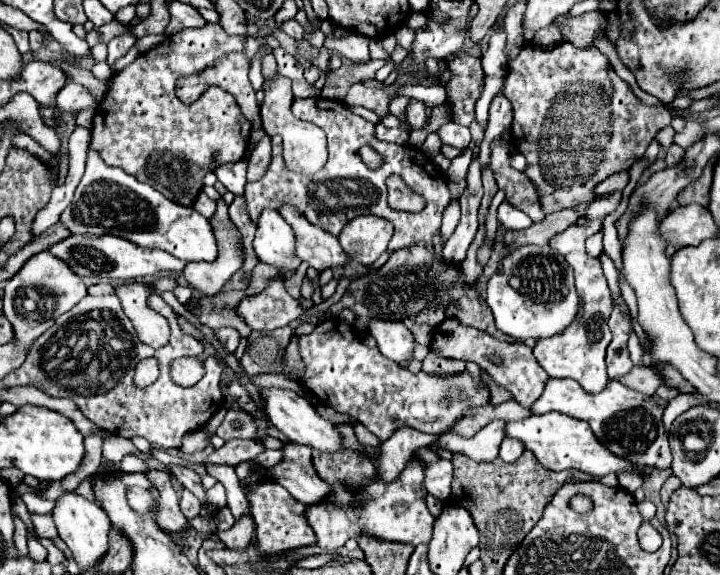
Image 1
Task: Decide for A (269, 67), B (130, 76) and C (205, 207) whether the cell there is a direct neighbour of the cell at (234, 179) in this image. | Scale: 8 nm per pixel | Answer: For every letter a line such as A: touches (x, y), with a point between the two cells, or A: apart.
A: apart
B: touches (227, 163)
C: apart

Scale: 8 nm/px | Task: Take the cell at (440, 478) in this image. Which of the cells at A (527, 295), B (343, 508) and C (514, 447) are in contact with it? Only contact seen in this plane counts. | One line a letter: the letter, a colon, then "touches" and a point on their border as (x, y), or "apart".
A: apart
B: touches (423, 478)
C: apart

